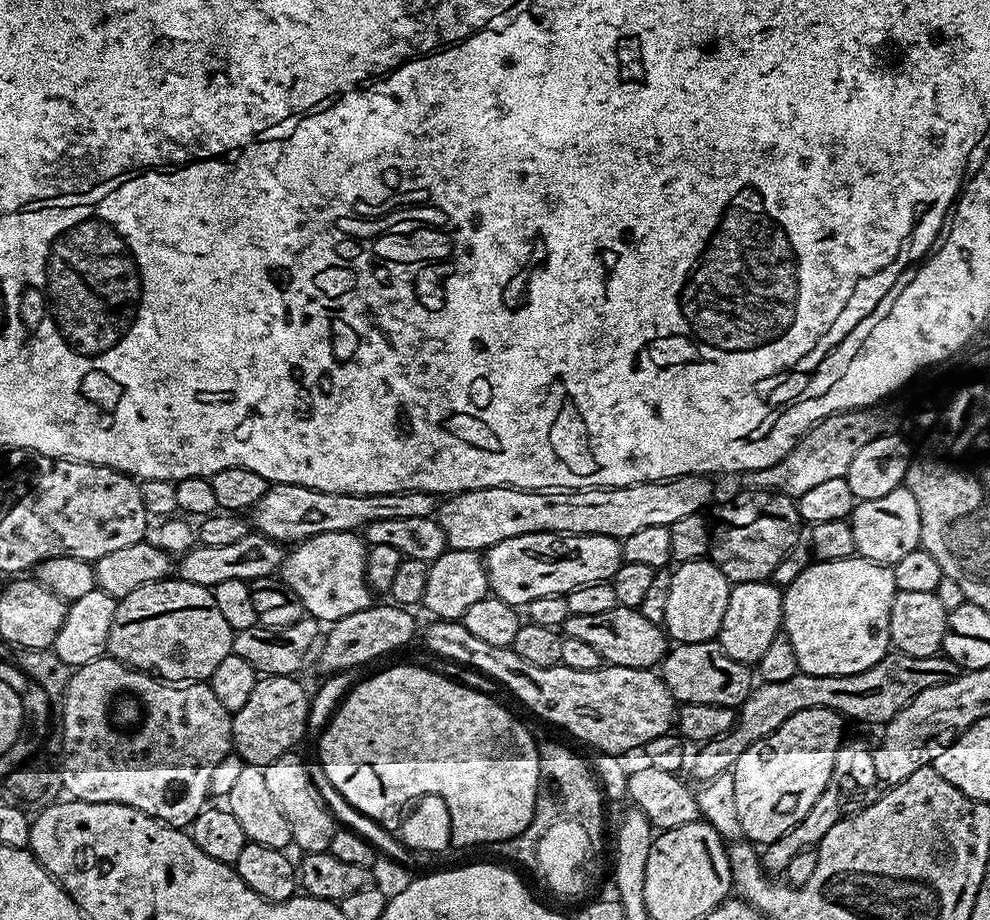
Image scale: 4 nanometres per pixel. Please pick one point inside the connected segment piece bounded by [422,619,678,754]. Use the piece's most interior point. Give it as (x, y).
(615, 709)

